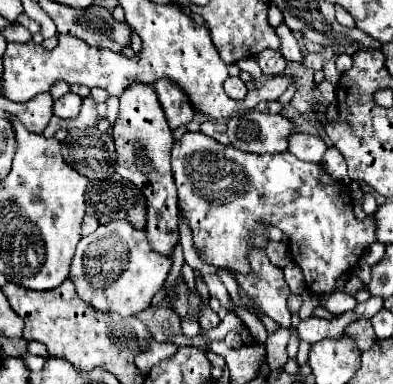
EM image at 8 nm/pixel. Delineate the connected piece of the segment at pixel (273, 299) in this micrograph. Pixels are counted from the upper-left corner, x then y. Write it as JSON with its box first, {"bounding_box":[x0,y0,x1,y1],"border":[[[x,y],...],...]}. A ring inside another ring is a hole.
{"bounding_box":[234,249,290,327],"border":[[[252,249],[248,253],[248,263],[252,271],[248,275],[234,273],[240,289],[252,299],[252,303],[274,319],[282,327],[290,327],[290,311],[286,307],[286,297],[290,295],[288,283],[280,267],[270,263],[262,249]]]}

